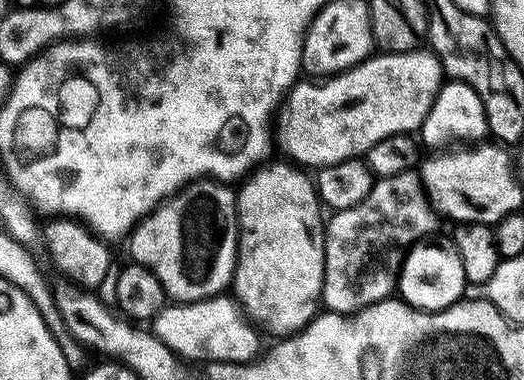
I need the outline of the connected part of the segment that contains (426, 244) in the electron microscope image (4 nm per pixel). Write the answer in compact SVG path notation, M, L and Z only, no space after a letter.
M437 233L409 246L404 262L400 266L400 277L396 279L395 289L399 297L412 306L415 310L444 310L455 302L461 301L465 297L464 289L464 269L462 268L462 256L458 256L458 248L451 237Z

